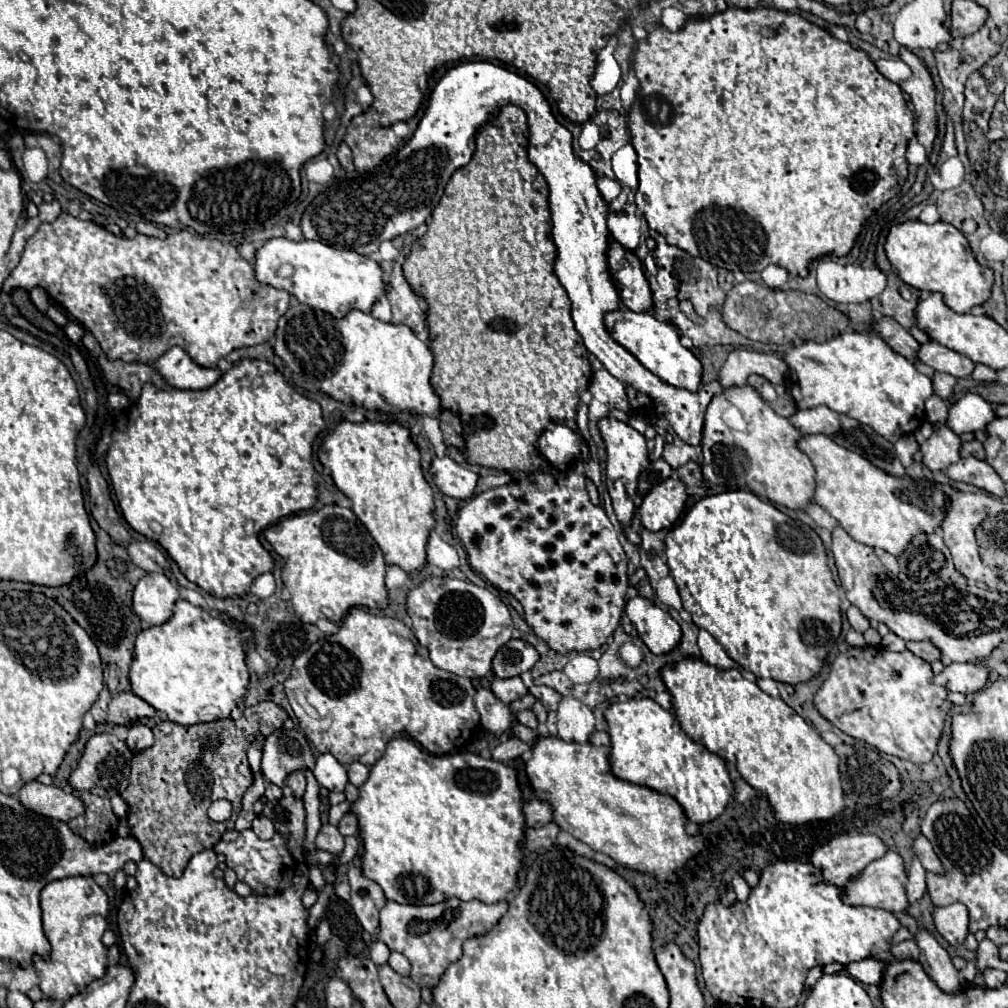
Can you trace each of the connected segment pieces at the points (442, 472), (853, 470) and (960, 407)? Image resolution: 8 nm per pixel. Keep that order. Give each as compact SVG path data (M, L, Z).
M436 457L430 471L440 493L454 499L470 499L474 495L478 475L468 467L458 465L450 457Z
M802 435L798 447L808 455L816 469L816 493L812 503L830 513L858 543L900 555L916 531L928 533L940 527L946 515L946 495L942 485L936 481L916 481L910 477L896 479L878 467L872 467L868 459L856 455L854 451L840 447L826 435Z
M966 393L960 401L956 401L948 411L946 425L956 433L972 433L982 431L986 423L990 423L996 417L992 405L984 401L976 393Z

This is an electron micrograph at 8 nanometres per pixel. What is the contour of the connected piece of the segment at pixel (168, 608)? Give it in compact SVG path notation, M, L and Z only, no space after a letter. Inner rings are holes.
M146 573L134 587L132 607L148 625L160 625L170 619L176 599L178 587L164 573Z

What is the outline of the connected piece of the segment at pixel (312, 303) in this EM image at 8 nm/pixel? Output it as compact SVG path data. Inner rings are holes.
M274 237L264 241L264 245L260 249L256 249L256 259L254 259L254 275L260 283L272 285L276 289L284 289L290 295L294 295L300 303L306 303L312 309L322 309L330 315L334 315L336 319L340 319L340 315L346 315L350 309L360 309L364 313L370 311L372 303L384 295L384 281L382 281L382 269L376 261L358 255L354 251L340 251L334 249L326 243L320 241L290 241L286 237Z

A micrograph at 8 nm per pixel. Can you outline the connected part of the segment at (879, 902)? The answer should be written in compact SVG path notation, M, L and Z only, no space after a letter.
M886 851L880 859L872 861L862 873L858 873L848 885L842 887L842 901L848 905L866 905L876 909L886 909L892 913L900 913L908 907L906 901L906 873L902 865L902 857L896 851Z

